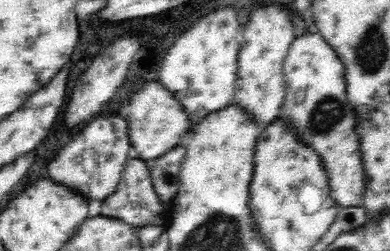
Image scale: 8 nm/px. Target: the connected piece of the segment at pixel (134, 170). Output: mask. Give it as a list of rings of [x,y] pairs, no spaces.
[[[129,159],[120,173],[118,185],[110,197],[104,199],[102,203],[102,215],[106,217],[122,218],[122,221],[138,228],[146,225],[167,226],[170,212],[167,212],[169,204],[161,200],[154,189],[154,184],[150,175],[149,165],[142,159]]]

